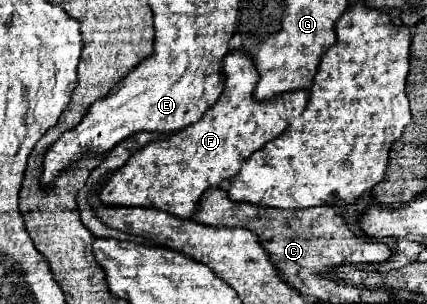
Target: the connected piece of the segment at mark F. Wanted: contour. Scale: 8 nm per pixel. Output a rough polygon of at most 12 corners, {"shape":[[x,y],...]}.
{"shape":[[243,52],[201,120],[149,142],[111,174],[105,206],[193,216],[307,106],[257,102]]}

